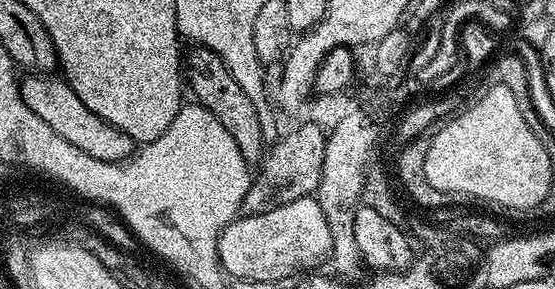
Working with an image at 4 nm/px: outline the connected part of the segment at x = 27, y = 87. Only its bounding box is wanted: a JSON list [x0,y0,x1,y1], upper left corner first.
[19,72,134,162]

